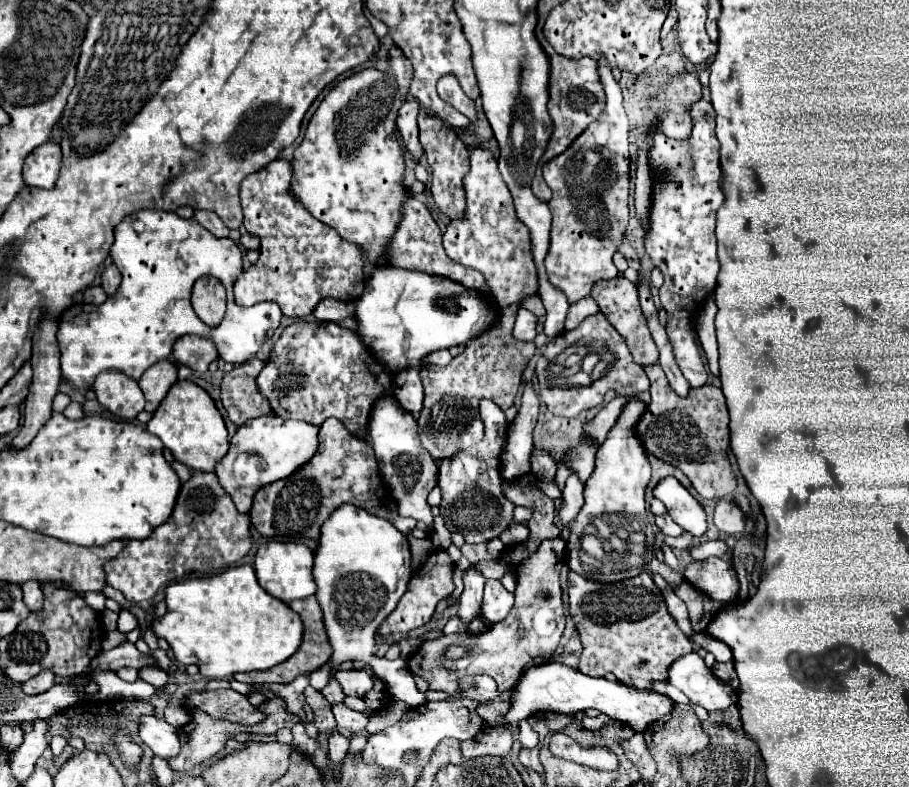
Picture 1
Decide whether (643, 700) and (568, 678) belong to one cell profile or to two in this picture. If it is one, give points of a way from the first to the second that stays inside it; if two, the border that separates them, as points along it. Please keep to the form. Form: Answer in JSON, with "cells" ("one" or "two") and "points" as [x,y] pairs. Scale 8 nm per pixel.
{"cells":"one","points":[[605,691]]}

